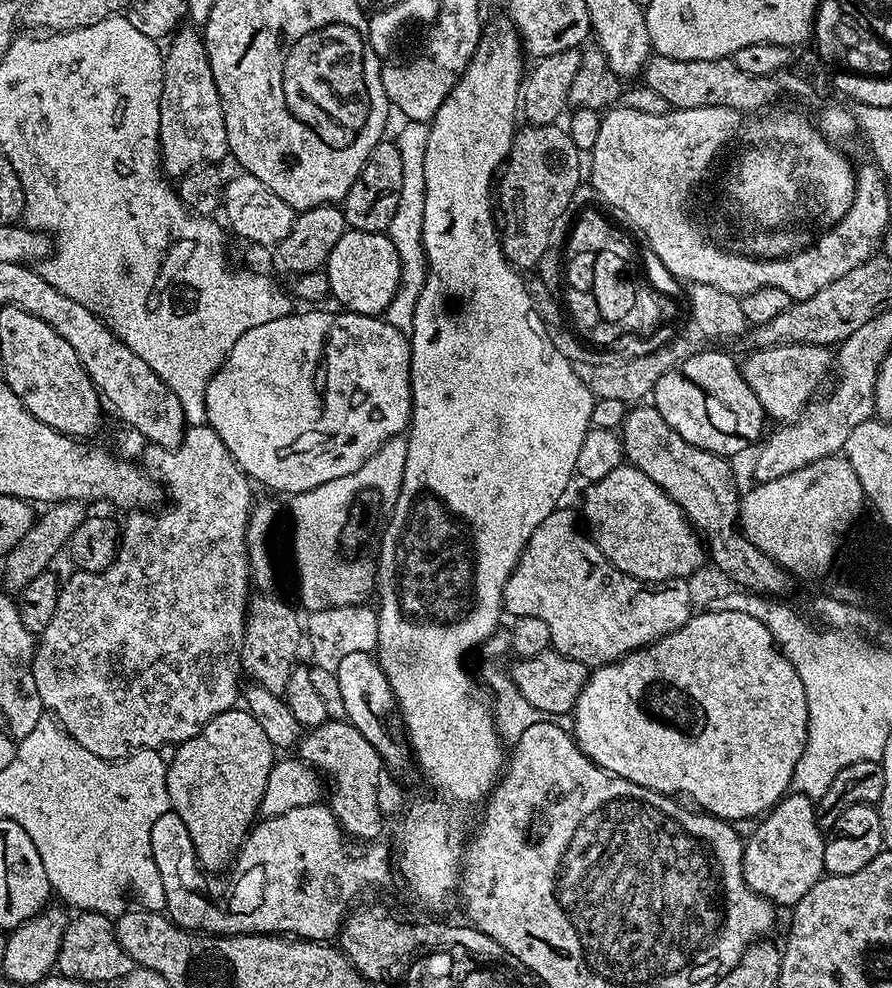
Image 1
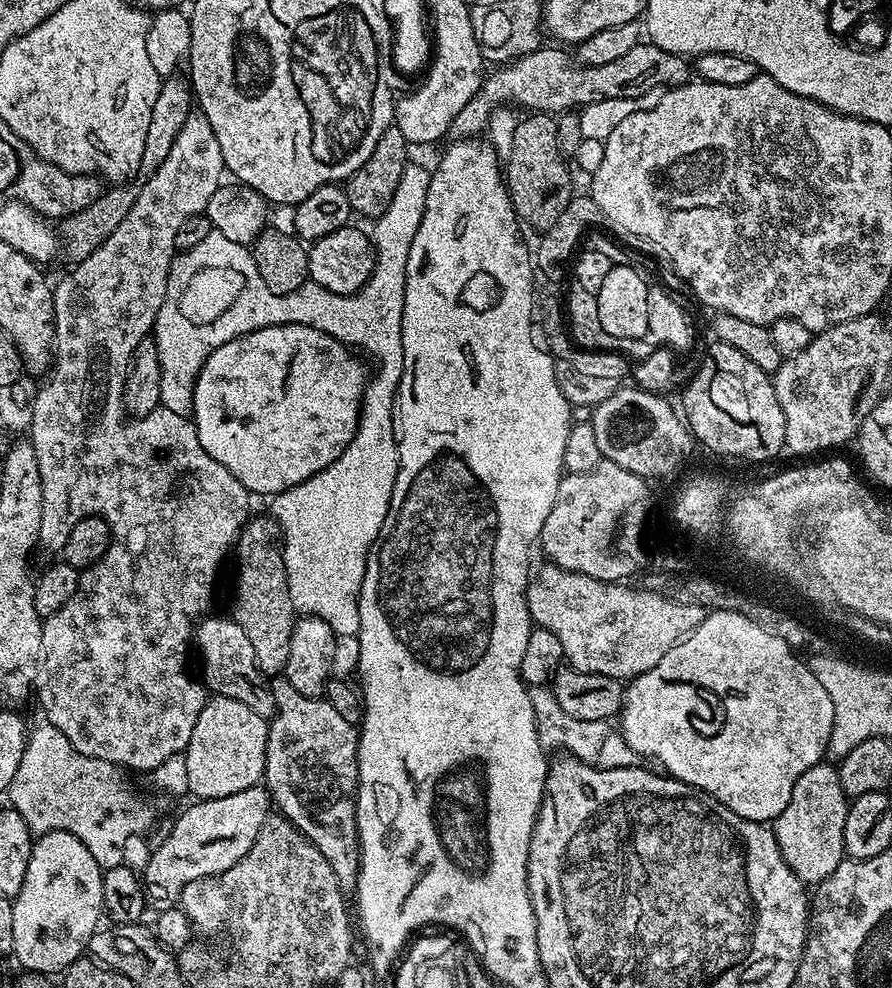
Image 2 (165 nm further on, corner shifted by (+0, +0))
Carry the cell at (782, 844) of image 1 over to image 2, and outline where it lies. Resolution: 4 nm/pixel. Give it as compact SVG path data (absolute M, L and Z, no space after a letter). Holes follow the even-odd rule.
M828 762L810 766L794 782L790 802L782 814L778 814L771 825L772 833L780 847L782 858L790 870L805 886L820 884L846 859L844 851L844 831L849 797L844 795L840 785L840 773Z

